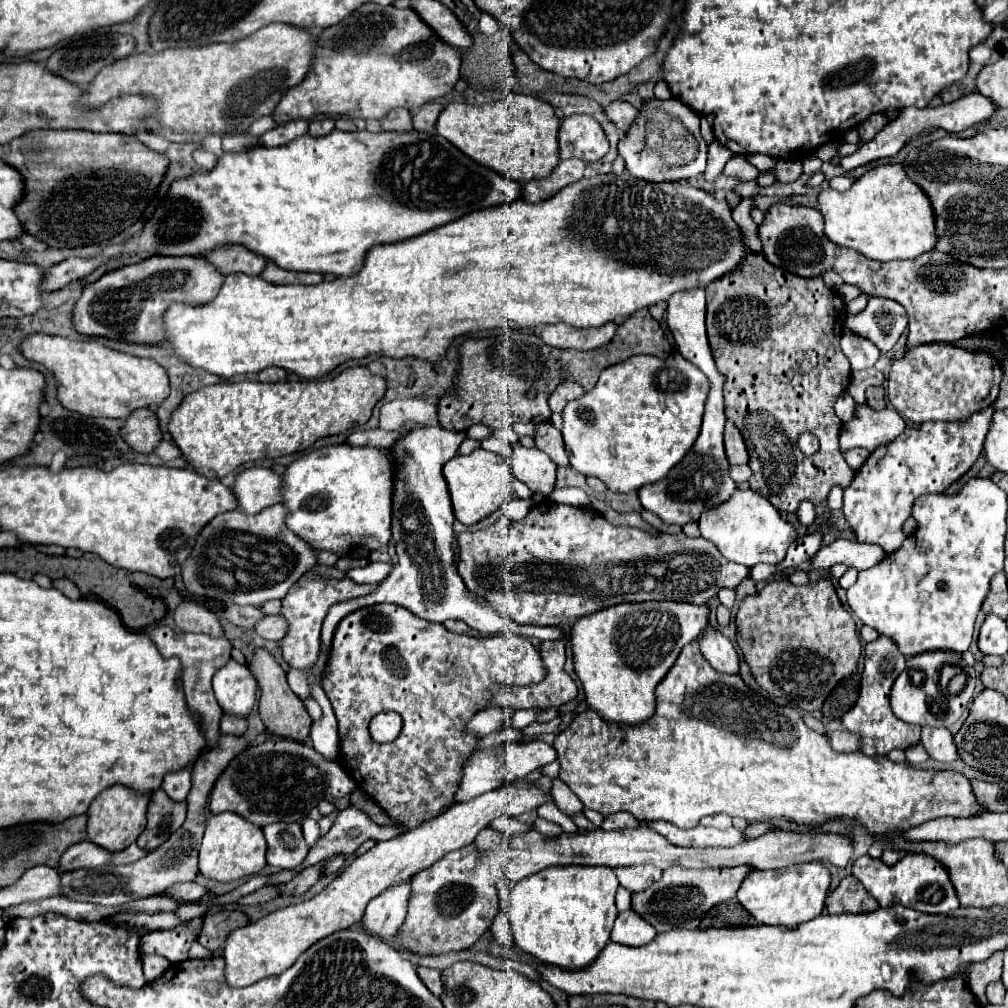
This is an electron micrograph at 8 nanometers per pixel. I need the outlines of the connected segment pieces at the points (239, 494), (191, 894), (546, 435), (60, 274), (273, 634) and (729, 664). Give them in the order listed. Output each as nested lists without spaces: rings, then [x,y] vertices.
[[[252,467],[236,475],[236,485],[232,491],[242,511],[256,515],[262,509],[282,501],[282,477],[272,473],[272,469]]]
[[[178,883],[174,885],[168,893],[164,893],[168,897],[174,897],[178,901],[184,901],[184,903],[194,903],[198,901],[202,895],[204,895],[204,889],[198,885],[198,883]]]
[[[552,423],[538,425],[534,439],[536,439],[536,447],[540,447],[548,457],[552,457],[554,463],[558,463],[562,467],[570,465],[568,457],[566,457],[566,451],[564,451],[562,433]]]
[[[98,257],[94,261],[86,261],[86,259],[66,259],[58,265],[52,265],[44,271],[44,281],[40,285],[40,289],[44,289],[46,293],[52,293],[52,291],[58,291],[62,287],[66,287],[68,283],[72,281],[78,281],[78,279],[84,279],[88,273],[92,273],[96,267],[104,265],[106,261],[110,261],[110,257]]]
[[[264,615],[258,623],[256,623],[256,627],[254,627],[254,631],[260,635],[260,637],[264,637],[264,639],[274,639],[274,641],[278,641],[280,637],[284,637],[284,633],[286,633],[286,621],[284,621],[284,617],[280,617],[280,615]]]
[[[706,625],[702,633],[704,637],[700,641],[700,647],[702,647],[704,659],[712,665],[712,669],[716,669],[718,673],[738,675],[740,659],[730,639],[724,637],[718,627],[712,627],[712,625]]]

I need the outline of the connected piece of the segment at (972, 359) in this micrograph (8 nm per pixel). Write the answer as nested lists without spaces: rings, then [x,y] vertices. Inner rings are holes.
[[[946,341],[926,343],[894,361],[888,375],[892,407],[912,423],[966,421],[972,413],[990,407],[1000,389],[1002,367],[986,351],[966,351]]]

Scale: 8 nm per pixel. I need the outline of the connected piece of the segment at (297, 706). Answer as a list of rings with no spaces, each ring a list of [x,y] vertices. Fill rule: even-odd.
[[[258,649],[256,657],[254,657],[254,663],[250,665],[250,671],[254,673],[254,677],[260,685],[260,691],[262,691],[258,707],[260,707],[260,719],[266,725],[266,731],[272,733],[272,735],[278,735],[278,737],[290,737],[290,739],[300,741],[300,743],[306,741],[306,737],[310,735],[312,719],[308,717],[302,701],[290,691],[290,687],[286,683],[286,673],[274,661],[274,657],[268,651]]]

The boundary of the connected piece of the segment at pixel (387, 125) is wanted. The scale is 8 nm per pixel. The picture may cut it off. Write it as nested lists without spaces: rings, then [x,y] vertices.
[[[392,109],[386,117],[380,119],[382,131],[412,131],[412,115],[408,109]]]

